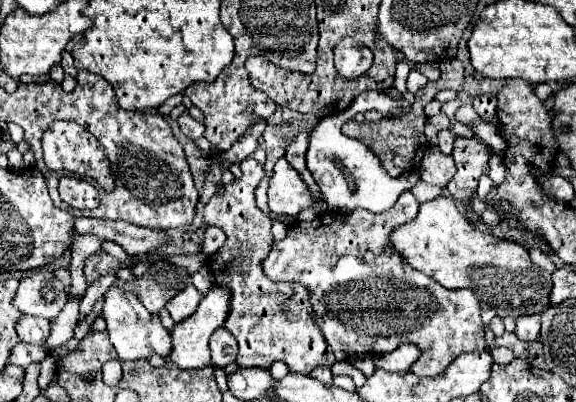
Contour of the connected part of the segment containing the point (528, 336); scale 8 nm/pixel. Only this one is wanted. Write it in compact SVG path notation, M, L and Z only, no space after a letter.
M520 316L516 320L514 334L524 342L536 340L540 334L540 316Z

